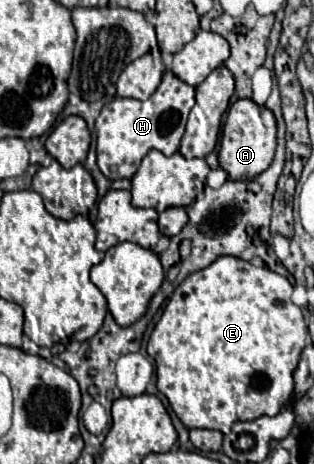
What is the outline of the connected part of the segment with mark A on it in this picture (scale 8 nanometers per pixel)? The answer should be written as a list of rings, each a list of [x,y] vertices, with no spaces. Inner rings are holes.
[[[236,100],[226,116],[220,140],[218,160],[220,166],[228,172],[230,180],[252,180],[264,172],[274,158],[276,150],[276,118],[266,108],[254,100]]]

